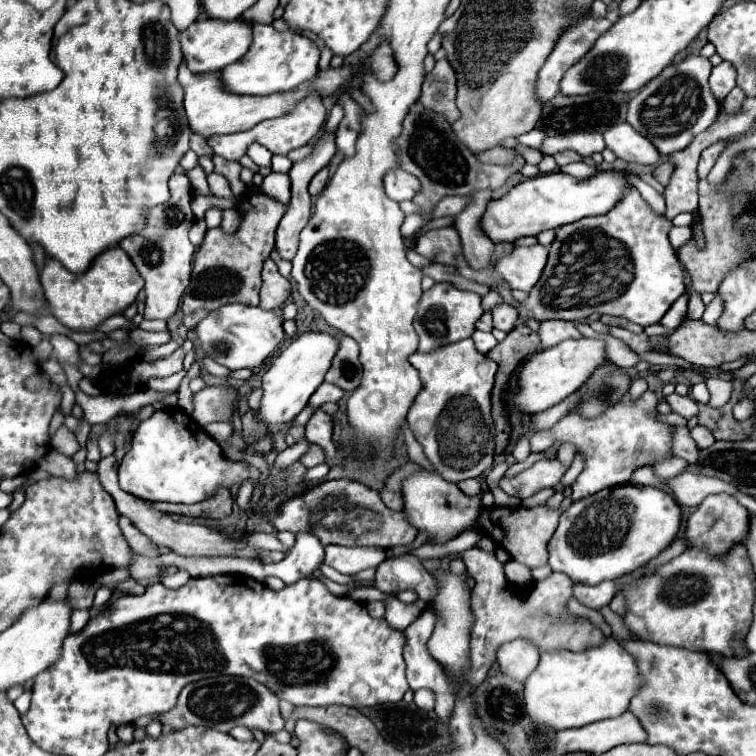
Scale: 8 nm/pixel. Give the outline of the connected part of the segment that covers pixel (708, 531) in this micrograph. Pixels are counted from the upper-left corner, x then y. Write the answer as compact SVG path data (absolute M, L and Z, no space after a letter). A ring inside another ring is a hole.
M711 494L707 496L697 510L689 516L683 532L683 540L687 542L687 548L703 548L707 552L722 556L727 554L731 548L745 544L749 536L751 516L747 508L743 508L733 496L729 494Z

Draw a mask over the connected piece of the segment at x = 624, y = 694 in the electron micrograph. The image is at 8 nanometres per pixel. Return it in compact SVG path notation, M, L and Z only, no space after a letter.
M613 640L599 648L591 648L579 654L553 652L540 654L539 666L525 682L525 710L535 728L549 728L553 732L579 728L607 718L621 716L631 700L631 694L641 686L635 660Z

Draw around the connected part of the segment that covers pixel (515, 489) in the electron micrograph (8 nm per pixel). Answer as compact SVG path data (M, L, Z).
M557 458L555 460L539 460L531 468L523 470L521 474L517 474L513 478L503 476L499 480L499 488L511 496L529 498L543 488L557 486L565 472L567 472L567 468Z

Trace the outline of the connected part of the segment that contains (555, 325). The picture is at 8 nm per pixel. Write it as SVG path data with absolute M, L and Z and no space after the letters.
M545 320L545 322L541 322L539 338L541 338L543 348L551 348L563 340L569 340L569 338L581 338L581 332L577 330L575 322Z

